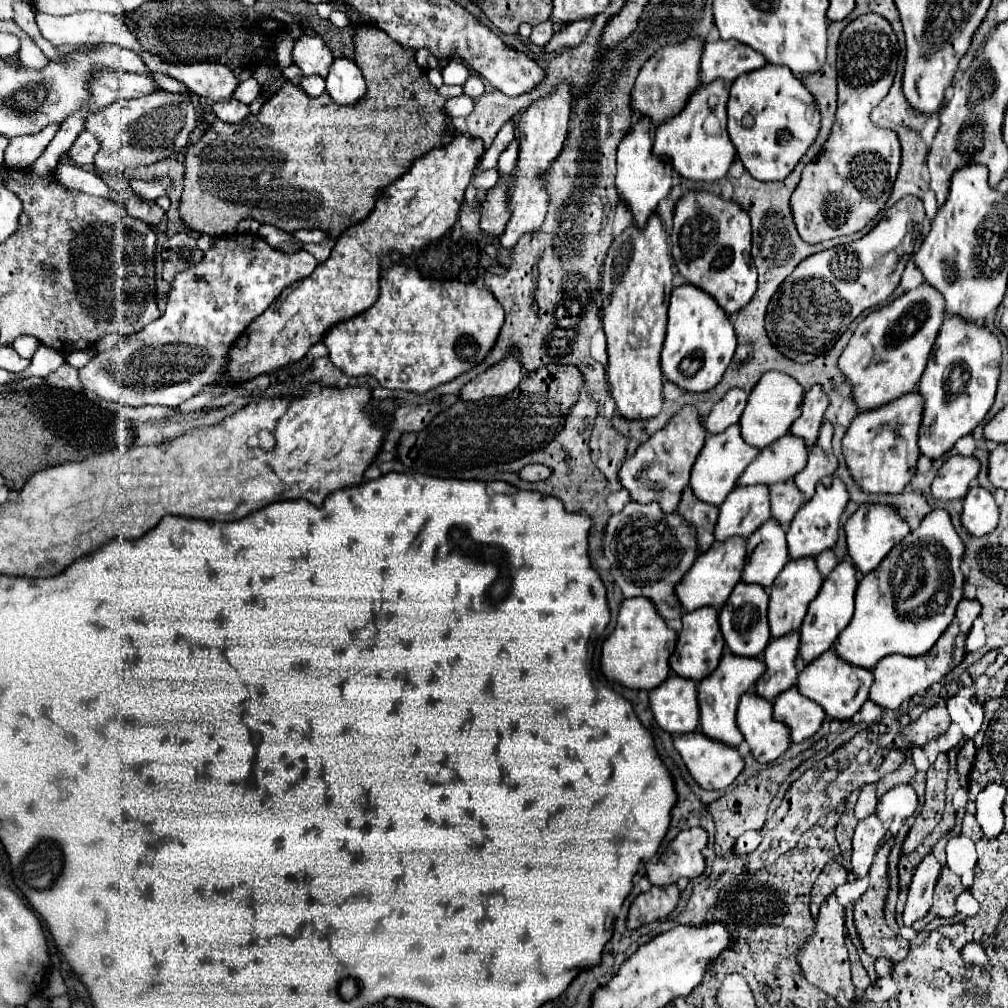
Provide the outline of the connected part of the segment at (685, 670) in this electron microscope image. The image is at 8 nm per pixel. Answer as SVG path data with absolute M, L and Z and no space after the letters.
M699 608L697 612L689 612L683 616L683 630L679 634L677 640L677 648L669 658L669 666L671 670L681 676L681 678L689 678L689 680L703 680L705 676L709 676L723 654L725 642L721 640L721 630L717 628L717 610L715 608Z

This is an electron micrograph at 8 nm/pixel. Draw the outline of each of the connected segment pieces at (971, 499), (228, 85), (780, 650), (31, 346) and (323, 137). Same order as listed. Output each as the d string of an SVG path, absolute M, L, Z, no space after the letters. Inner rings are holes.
M971 488L963 498L961 524L971 536L985 536L995 530L999 522L999 508L993 500L993 494L985 488Z
M139 50L139 54L143 56L143 60L151 72L163 72L163 74L183 82L193 94L207 96L213 102L231 98L239 84L233 70L225 68L223 64L201 62L201 64L191 64L191 66L183 66L183 64L173 66L173 64L163 62L159 56L145 56L145 52L141 52L141 50Z
M799 632L771 640L763 652L763 662L767 666L765 674L755 684L755 694L773 702L781 692L797 682L795 660L799 654Z
M22 335L15 339L13 348L23 356L23 358L31 358L35 354L35 350L39 348L40 342L29 335Z
M357 26L355 34L353 34L353 46L365 46L365 58L367 58L367 94L359 102L355 102L353 106L333 102L327 92L323 92L317 98L311 98L303 92L301 86L297 86L293 82L285 82L269 98L269 102L263 104L259 114L249 114L245 118L245 122L241 122L241 124L225 124L221 120L215 120L211 124L211 128L205 132L205 136L197 144L187 148L187 154L185 154L185 188L183 188L183 196L179 200L179 216L189 230L195 230L199 234L209 234L209 236L225 236L229 232L235 232L235 228L241 220L251 218L257 222L271 222L285 232L295 232L301 228L307 228L307 230L321 228L329 234L329 238L335 240L345 232L345 228L359 224L365 216L369 216L369 212L373 212L375 202L379 200L383 188L387 188L391 182L401 178L421 154L427 154L429 150L439 148L443 144L441 138L447 134L447 128L449 128L449 116L443 112L445 98L439 96L437 88L427 80L427 70L415 62L415 50L401 46L397 40L389 38L383 30L379 30L375 26Z

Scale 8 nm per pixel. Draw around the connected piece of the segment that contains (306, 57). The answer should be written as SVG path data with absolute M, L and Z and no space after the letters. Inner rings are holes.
M305 34L295 42L293 62L303 70L303 76L319 74L325 78L329 66L333 64L333 54L319 36Z

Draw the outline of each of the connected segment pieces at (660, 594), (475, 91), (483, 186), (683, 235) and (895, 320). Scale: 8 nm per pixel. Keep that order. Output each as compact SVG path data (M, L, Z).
M629 502L619 514L609 518L603 554L611 562L609 572L625 598L649 598L663 620L681 618L683 610L675 596L675 586L697 558L697 538L681 516L665 514L657 504Z
M471 76L467 82L465 82L465 94L467 96L471 96L471 98L477 98L477 96L481 96L483 92L485 92L485 88L483 88L483 82L481 82L481 78L479 76Z
M487 170L487 172L481 172L477 176L473 176L473 186L477 190L489 190L497 184L499 180L499 172L497 170Z
M709 192L685 194L675 206L671 244L671 256L685 282L713 296L727 316L749 304L757 290L757 270L751 260L749 216L737 204Z
M921 284L861 320L837 362L837 368L851 384L857 412L875 410L917 388L943 320L941 296L929 284Z

